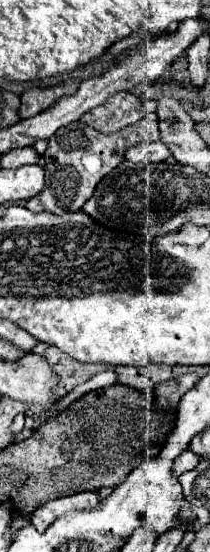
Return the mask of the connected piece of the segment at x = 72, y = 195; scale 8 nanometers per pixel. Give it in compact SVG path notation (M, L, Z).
M146 113L136 125L124 127L124 131L116 131L112 135L104 135L86 123L70 123L62 127L48 139L48 149L44 151L44 171L46 171L46 185L40 195L26 201L26 207L34 213L38 211L52 211L56 215L64 215L68 211L78 211L94 193L94 187L100 183L104 175L108 175L114 167L124 161L124 153L128 147L144 141L158 141L158 119L156 113Z

